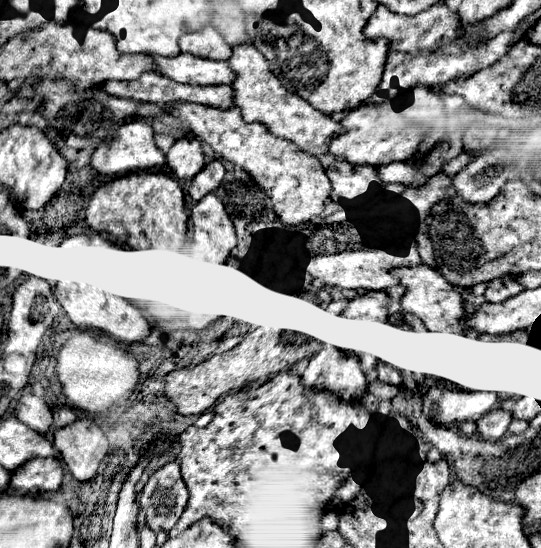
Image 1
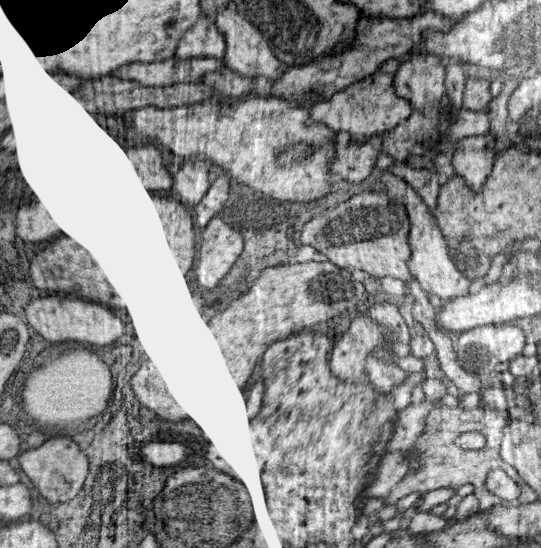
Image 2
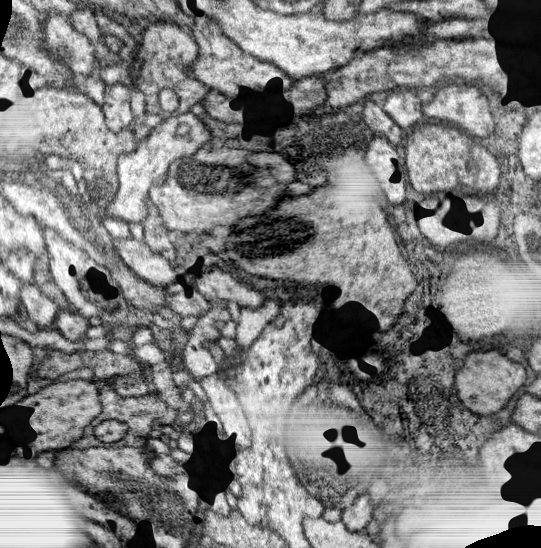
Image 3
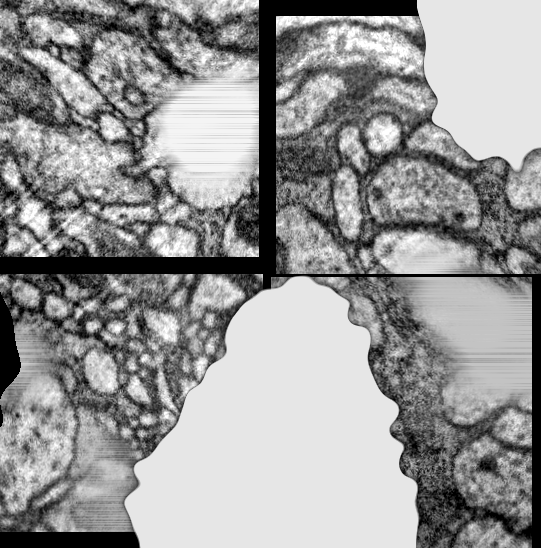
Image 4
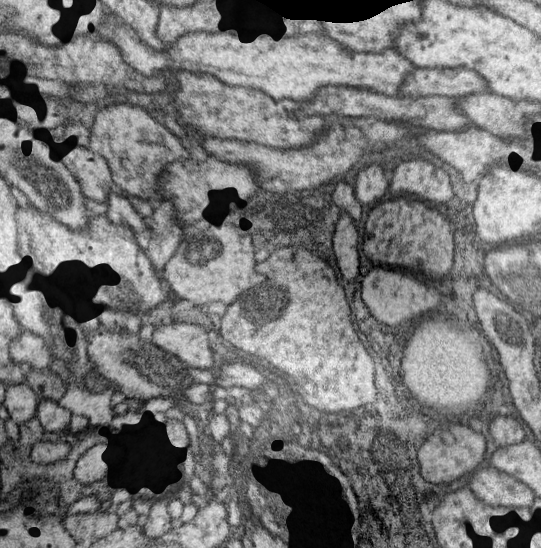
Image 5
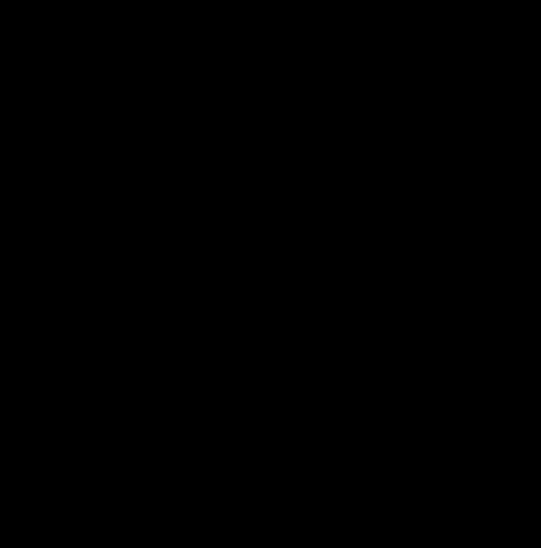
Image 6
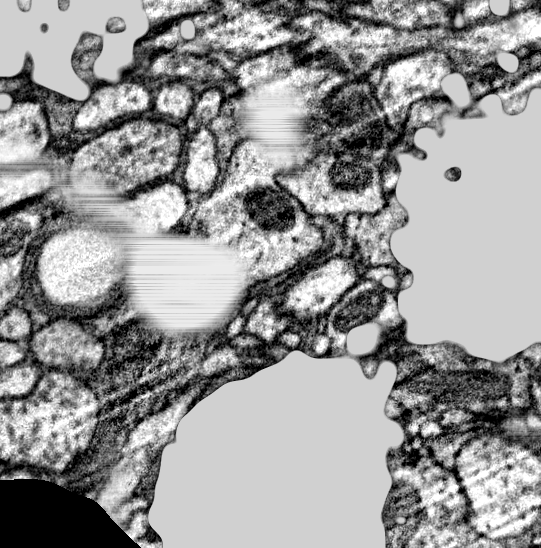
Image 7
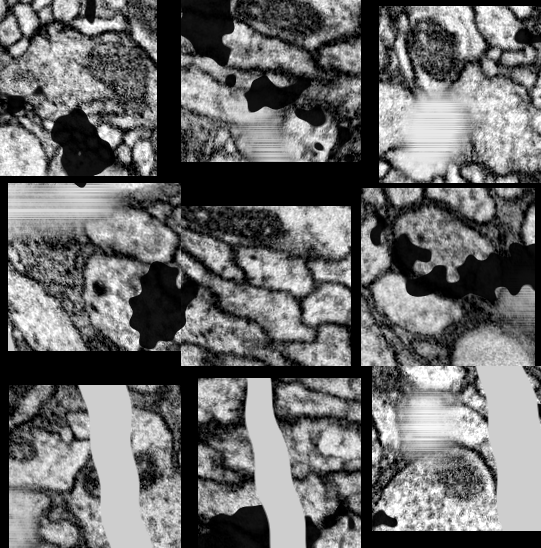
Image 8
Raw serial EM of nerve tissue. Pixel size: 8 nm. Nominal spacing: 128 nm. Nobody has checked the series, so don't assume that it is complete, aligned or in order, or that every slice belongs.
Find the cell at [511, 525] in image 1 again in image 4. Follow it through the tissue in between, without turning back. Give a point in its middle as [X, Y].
[30, 448]

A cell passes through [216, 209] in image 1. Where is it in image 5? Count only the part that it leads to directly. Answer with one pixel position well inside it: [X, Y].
[345, 235]

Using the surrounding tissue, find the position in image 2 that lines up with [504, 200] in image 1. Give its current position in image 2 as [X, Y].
[501, 157]

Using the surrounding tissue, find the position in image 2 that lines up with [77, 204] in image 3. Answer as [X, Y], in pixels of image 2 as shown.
[492, 286]

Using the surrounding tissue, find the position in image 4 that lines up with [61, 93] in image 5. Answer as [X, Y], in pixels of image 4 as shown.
[58, 18]

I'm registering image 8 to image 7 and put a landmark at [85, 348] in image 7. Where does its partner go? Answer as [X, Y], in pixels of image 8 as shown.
[103, 230]

